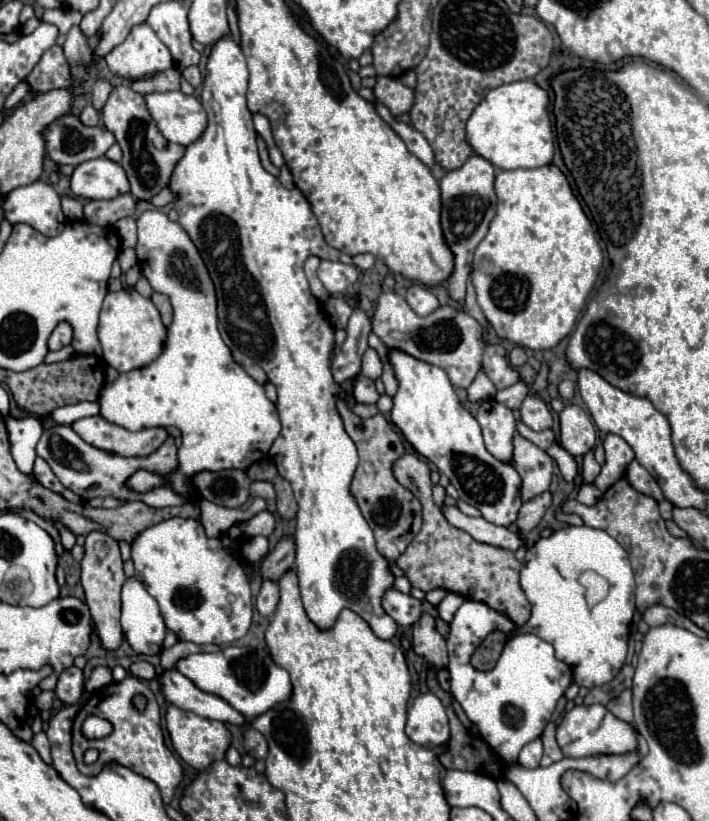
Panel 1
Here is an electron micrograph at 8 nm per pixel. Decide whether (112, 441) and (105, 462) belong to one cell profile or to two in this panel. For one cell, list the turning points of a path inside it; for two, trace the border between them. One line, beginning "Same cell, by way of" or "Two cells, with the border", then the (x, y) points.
Two cells, with the border (74, 431), (86, 443), (104, 451), (116, 453), (116, 455), (123, 455), (124, 457), (147, 457), (150, 455)

